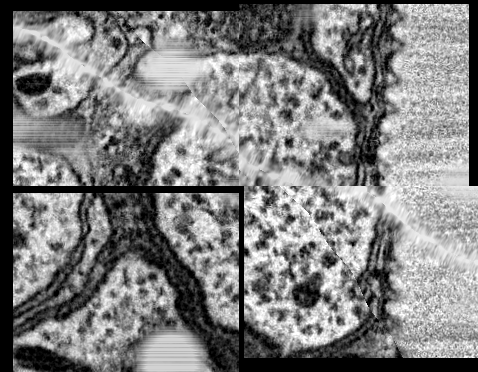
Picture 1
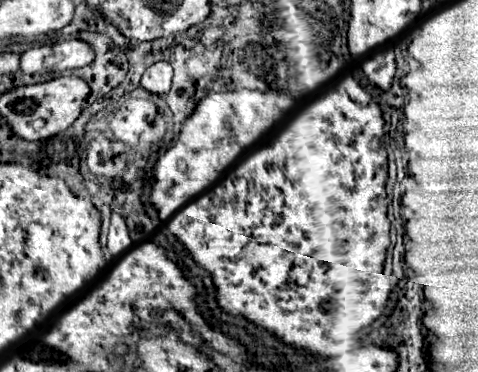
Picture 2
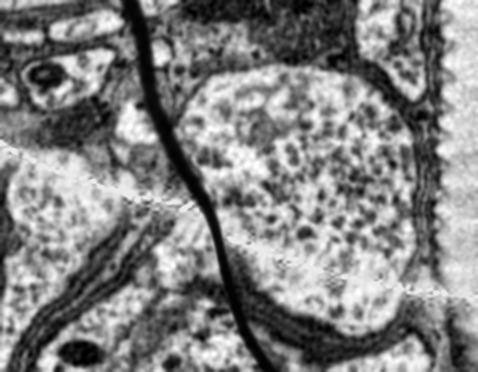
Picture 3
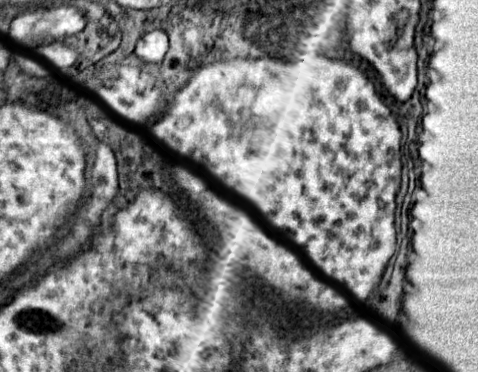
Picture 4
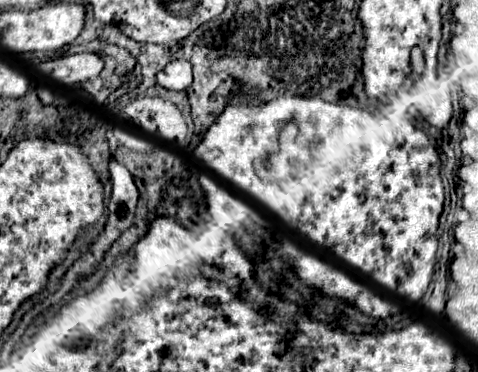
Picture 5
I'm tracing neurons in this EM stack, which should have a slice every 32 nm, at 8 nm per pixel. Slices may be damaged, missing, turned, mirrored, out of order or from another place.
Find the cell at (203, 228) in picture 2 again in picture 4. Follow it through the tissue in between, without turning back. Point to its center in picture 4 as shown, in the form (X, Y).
(291, 209)

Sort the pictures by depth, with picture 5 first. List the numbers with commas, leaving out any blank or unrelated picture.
5, 3, 4, 2, 1

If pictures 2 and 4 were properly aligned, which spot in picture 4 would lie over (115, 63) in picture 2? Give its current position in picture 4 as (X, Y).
(109, 30)

